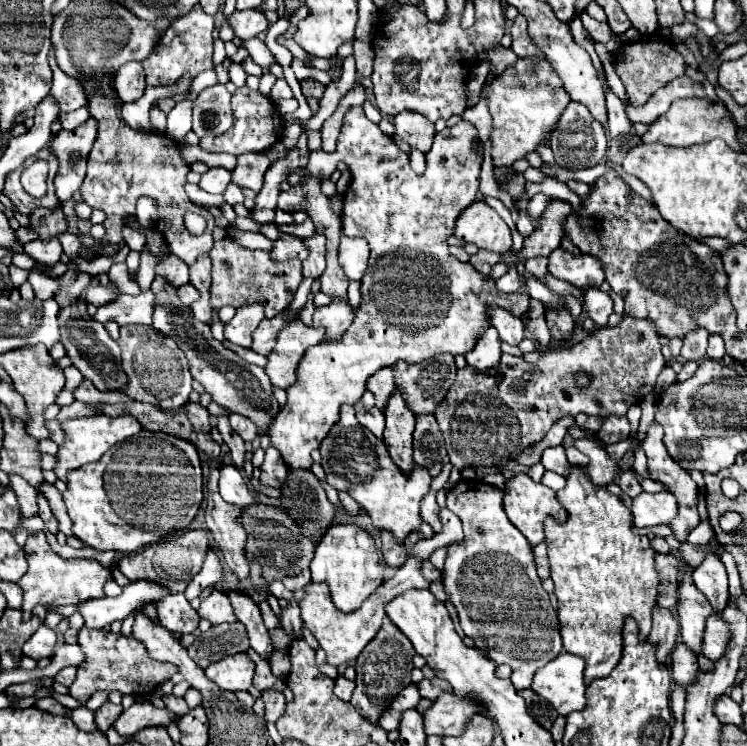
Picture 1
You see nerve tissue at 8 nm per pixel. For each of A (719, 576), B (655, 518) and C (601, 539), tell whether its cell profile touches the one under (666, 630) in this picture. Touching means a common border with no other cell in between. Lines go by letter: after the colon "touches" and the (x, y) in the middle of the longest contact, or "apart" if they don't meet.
A: apart
B: apart
C: touches (652, 620)

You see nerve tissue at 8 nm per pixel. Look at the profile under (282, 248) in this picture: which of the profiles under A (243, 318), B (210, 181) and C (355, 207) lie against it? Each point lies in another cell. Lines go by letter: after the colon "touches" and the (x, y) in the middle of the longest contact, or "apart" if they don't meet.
A: apart
B: apart
C: apart

